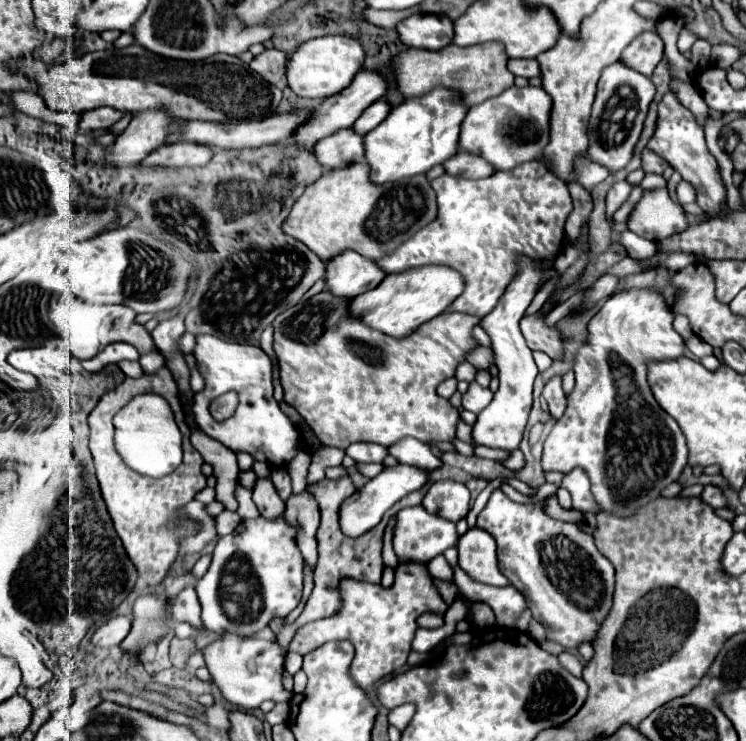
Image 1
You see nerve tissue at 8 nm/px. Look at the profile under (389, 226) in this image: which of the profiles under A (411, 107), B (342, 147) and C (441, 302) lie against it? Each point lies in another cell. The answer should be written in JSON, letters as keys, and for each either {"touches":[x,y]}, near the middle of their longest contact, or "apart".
{"A":{"touches":[389,182]},"B":{"touches":[345,167]},"C":"apart"}

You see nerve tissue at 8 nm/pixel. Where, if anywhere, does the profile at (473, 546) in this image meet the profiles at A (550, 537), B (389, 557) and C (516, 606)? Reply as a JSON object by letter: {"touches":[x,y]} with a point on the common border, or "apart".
{"A":{"touches":[496,552]},"B":"apart","C":{"touches":[471,577]}}

